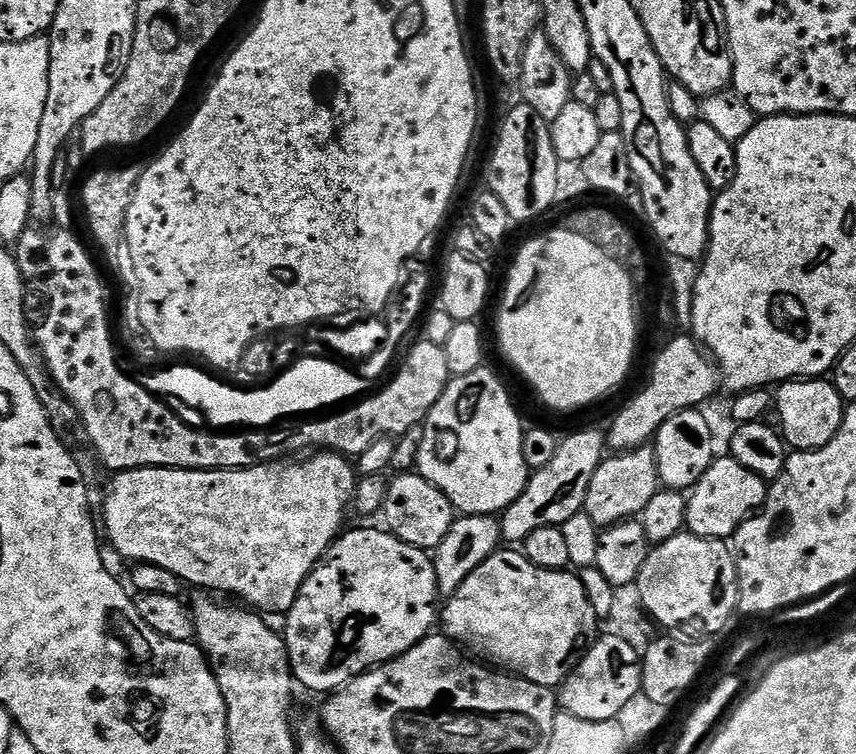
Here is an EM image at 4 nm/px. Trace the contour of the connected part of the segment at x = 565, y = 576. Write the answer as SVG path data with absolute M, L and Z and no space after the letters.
M498 550L490 558L486 558L486 562L482 562L482 566L478 566L478 570L474 570L474 574L470 574L470 578L466 578L466 582L462 582L462 586L458 586L458 590L455 593L447 597L445 604L448 605L446 605L445 608L443 605L442 608L443 635L447 636L449 640L455 642L457 645L463 646L469 653L475 654L477 657L485 656L485 658L480 658L483 658L489 665L495 666L497 669L507 670L509 673L534 682L543 688L550 688L553 690L559 689L564 679L580 665L580 660L587 654L589 648L591 648L598 639L598 631L596 632L598 619L594 612L594 607L591 606L590 599L587 598L586 590L580 581L579 575L577 575L575 571L565 570L562 572L555 572L554 570L546 570L545 568L534 566L534 562L530 562L526 559L523 551L504 551L505 550Z

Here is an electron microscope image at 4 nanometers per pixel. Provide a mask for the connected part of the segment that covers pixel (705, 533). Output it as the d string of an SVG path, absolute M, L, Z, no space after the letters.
M730 454L721 455L702 474L702 478L687 493L686 528L694 536L727 541L736 535L745 520L757 510L763 509L768 499L769 485L754 470L746 470Z

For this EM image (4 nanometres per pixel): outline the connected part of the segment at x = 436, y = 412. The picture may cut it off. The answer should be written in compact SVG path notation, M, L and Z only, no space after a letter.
M482 366L465 376L449 379L446 390L430 410L423 423L422 446L418 450L416 468L419 475L435 486L451 502L457 513L465 516L496 516L502 514L526 490L530 470L522 458L525 421L520 421L504 384Z

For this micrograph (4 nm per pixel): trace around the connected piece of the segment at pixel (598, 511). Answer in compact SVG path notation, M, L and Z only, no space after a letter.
M651 447L612 454L598 466L594 478L590 478L590 490L586 490L583 511L598 529L603 530L612 524L620 523L621 520L639 517L640 512L646 510L646 502L650 502L650 498L654 498L654 494L659 492L661 487L656 453Z

